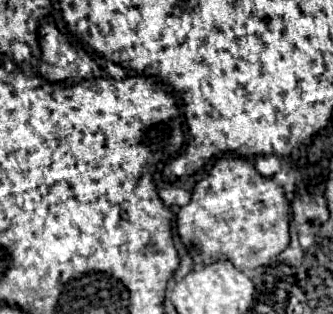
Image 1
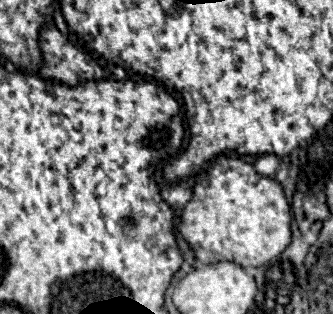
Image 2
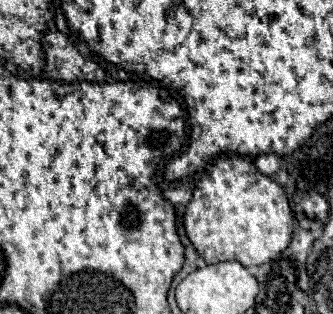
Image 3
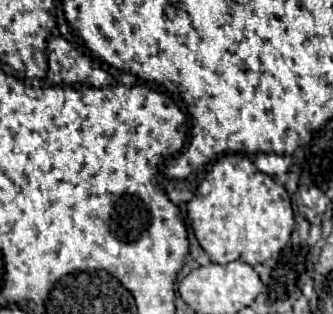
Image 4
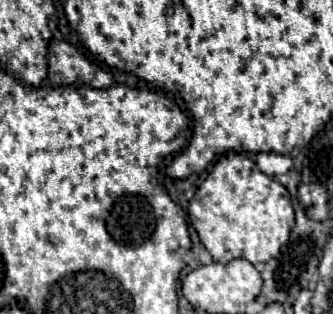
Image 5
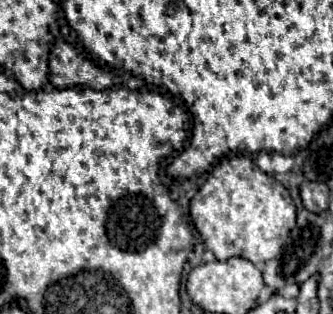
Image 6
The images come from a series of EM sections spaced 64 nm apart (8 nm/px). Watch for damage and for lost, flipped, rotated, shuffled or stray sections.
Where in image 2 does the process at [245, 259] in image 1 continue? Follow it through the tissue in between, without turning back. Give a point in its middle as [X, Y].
[237, 216]

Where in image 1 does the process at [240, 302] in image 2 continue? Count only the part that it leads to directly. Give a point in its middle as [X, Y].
[218, 295]

